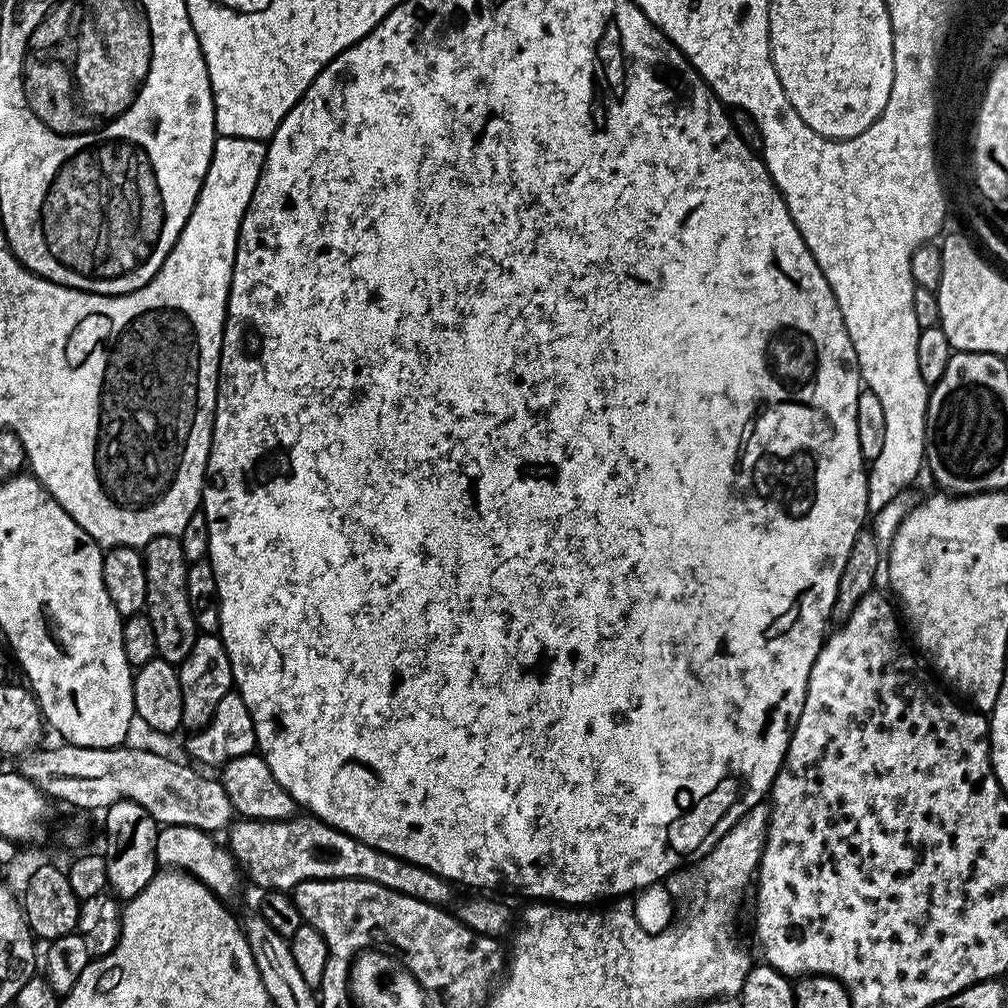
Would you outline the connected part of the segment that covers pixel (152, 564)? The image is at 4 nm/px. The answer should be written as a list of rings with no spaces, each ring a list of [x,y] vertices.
[[[159,536],[143,549],[148,583],[148,602],[146,615],[154,626],[156,655],[159,659],[179,665],[194,650],[198,629],[194,614],[190,610],[190,598],[186,598],[186,574],[190,561],[182,550],[179,539],[175,536]]]

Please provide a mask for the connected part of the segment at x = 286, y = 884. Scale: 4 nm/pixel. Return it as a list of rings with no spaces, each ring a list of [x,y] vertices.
[[[298,814],[289,820],[242,818],[229,827],[229,834],[228,849],[235,857],[237,865],[247,879],[249,876],[265,891],[290,892],[302,881],[315,879],[358,879],[378,882],[387,889],[398,890],[398,894],[410,894],[410,898],[425,900],[443,909],[447,909],[453,903],[453,885],[438,874],[406,858],[398,858],[366,846],[360,840],[330,827],[310,814]]]

